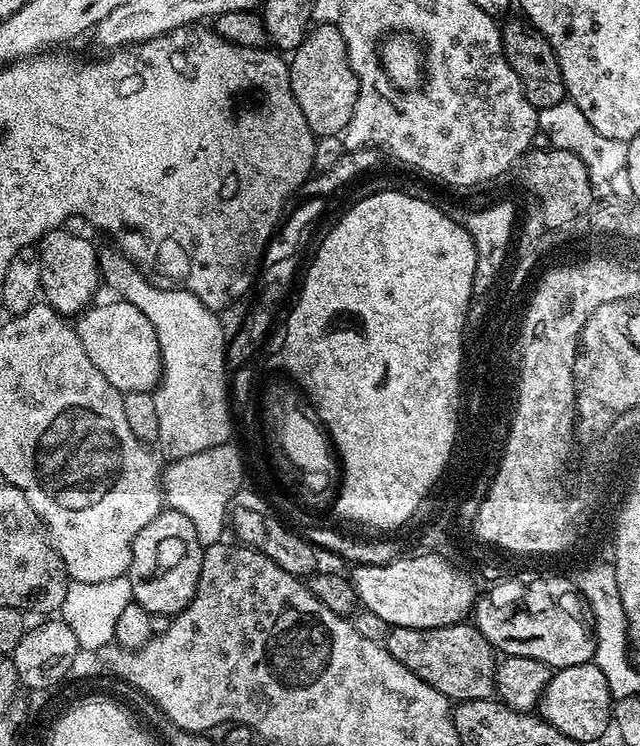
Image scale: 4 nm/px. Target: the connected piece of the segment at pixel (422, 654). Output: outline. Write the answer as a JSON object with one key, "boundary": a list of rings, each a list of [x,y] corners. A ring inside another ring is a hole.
{"boundary":[[[475,623],[451,624],[441,628],[392,628],[389,631],[386,647],[390,654],[406,666],[422,682],[434,686],[449,701],[463,702],[465,700],[487,700],[496,691],[496,665],[498,653],[490,642],[486,642],[484,635],[476,629]]]}

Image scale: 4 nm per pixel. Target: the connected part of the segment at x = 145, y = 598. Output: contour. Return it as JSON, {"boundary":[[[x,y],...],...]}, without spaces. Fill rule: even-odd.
{"boundary":[[[162,510],[154,518],[154,522],[150,522],[150,526],[144,526],[142,530],[138,532],[138,538],[134,538],[132,543],[132,561],[128,567],[126,573],[130,586],[132,587],[132,599],[135,603],[138,603],[144,607],[145,610],[152,613],[153,617],[171,618],[177,616],[177,614],[187,606],[189,602],[194,598],[194,594],[198,590],[198,578],[202,574],[202,558],[204,557],[205,547],[200,544],[198,534],[195,533],[194,522],[190,520],[186,515],[173,510]]]}

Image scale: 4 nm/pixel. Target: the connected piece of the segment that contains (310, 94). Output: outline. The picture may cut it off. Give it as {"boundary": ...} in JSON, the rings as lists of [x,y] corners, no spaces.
{"boundary":[[[317,23],[309,28],[308,36],[291,53],[288,65],[290,90],[310,126],[313,136],[340,136],[354,114],[360,87],[348,61],[346,38],[333,24]]]}

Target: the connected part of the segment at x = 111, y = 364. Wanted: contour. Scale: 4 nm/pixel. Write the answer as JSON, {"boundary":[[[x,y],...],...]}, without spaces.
{"boundary":[[[123,298],[116,302],[95,303],[86,308],[74,327],[90,362],[105,375],[106,380],[122,394],[152,392],[160,381],[161,352],[157,332],[146,314]]]}

